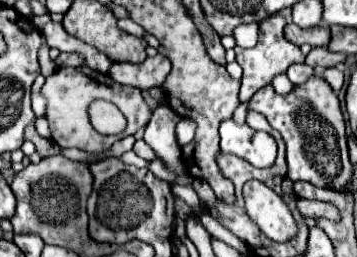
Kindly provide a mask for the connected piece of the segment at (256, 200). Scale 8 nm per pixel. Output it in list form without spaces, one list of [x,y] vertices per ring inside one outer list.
[[[247,181],[243,187],[247,215],[263,229],[263,233],[273,241],[291,241],[299,227],[291,215],[287,203],[261,181]]]

